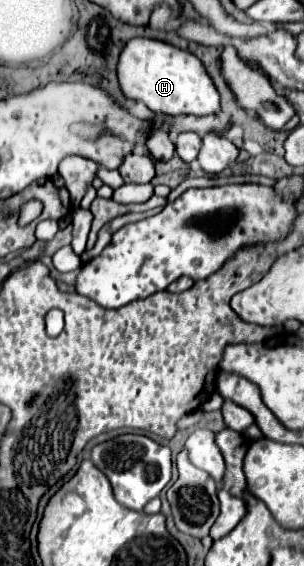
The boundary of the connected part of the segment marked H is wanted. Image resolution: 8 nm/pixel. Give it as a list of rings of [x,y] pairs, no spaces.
[[[132,38],[126,42],[118,56],[116,76],[120,90],[130,100],[144,102],[152,112],[162,112],[170,116],[194,114],[206,116],[220,110],[220,96],[214,88],[204,64],[190,54],[172,44],[152,38]]]

